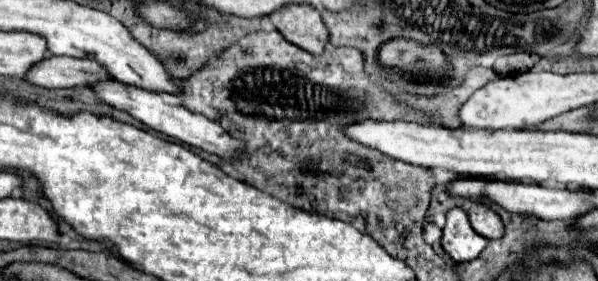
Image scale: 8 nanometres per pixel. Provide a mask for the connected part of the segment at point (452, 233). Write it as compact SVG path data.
M454 207L446 213L442 247L456 263L476 259L486 245L488 241L472 229L468 215L462 207Z

